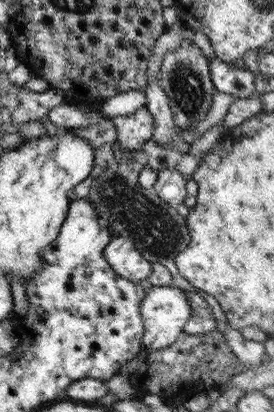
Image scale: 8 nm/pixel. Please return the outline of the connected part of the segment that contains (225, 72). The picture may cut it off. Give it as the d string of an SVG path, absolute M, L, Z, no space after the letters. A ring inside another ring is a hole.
M209 57L206 59L210 80L217 92L226 93L235 98L249 98L255 93L253 89L253 73L246 68L237 68L232 63Z

